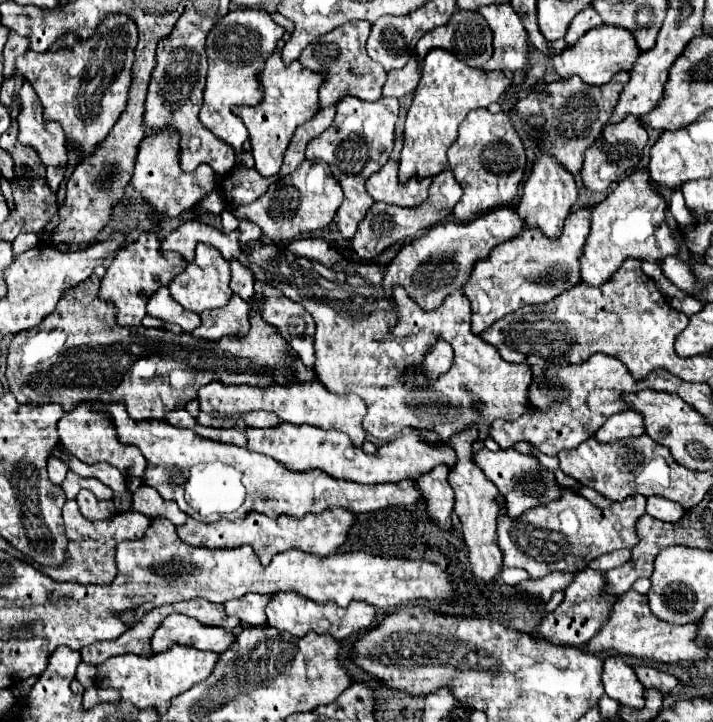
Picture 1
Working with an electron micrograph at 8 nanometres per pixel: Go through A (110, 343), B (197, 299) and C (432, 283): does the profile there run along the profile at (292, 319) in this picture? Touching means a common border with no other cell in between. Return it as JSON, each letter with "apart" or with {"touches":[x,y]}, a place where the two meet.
{"A":{"touches":[275,325]},"B":"apart","C":"apart"}

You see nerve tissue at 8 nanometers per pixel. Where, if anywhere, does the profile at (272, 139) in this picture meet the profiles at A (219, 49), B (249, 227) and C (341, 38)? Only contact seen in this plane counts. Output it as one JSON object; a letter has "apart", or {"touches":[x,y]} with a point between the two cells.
{"A":{"touches":[248,104]},"B":"apart","C":{"touches":[320,84]}}

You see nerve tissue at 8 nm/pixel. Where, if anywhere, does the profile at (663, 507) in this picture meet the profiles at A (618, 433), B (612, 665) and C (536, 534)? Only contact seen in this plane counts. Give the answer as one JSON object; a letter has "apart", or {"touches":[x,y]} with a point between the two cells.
{"A":"apart","B":"apart","C":{"touches":[645,504]}}

